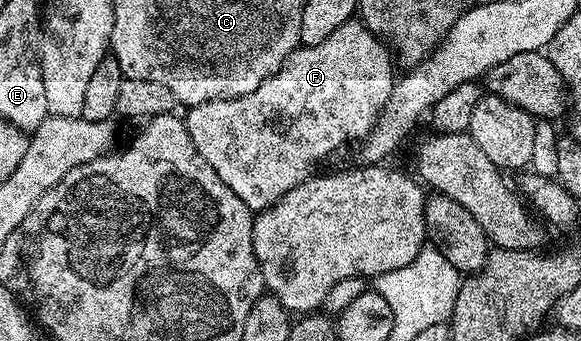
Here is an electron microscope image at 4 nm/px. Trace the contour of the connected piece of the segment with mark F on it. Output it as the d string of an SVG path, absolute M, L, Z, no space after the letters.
M354 19L343 23L343 27L339 27L339 31L327 35L327 39L323 39L323 43L294 49L293 54L290 55L267 80L263 83L259 83L259 87L255 87L255 91L251 91L251 95L243 95L235 99L208 101L207 103L199 103L198 105L192 106L192 108L186 112L189 114L184 114L183 117L185 130L187 131L187 135L191 137L191 143L195 145L195 151L199 151L199 155L203 155L203 159L207 159L207 163L211 165L211 171L215 171L215 175L219 175L219 179L221 179L249 209L254 211L269 209L276 201L283 199L283 195L287 195L287 191L299 187L304 181L308 181L310 177L314 176L315 169L313 169L313 165L319 164L320 161L327 160L336 149L343 148L348 141L360 142L368 135L374 121L381 113L381 109L387 103L388 96L391 95L392 87L395 82L393 69L395 70L395 57L389 46L377 38L361 20Z

